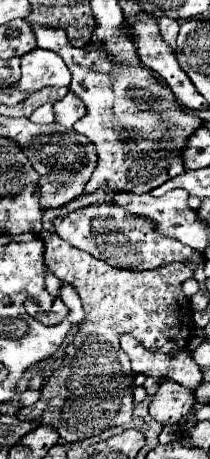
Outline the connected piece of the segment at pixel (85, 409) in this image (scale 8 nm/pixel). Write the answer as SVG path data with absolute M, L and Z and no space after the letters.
M50 233L44 235L44 245L46 245L46 253L44 253L46 265L50 267L50 271L58 279L68 281L76 289L78 297L82 299L86 317L80 323L72 343L66 347L64 363L60 367L62 371L56 371L48 377L46 385L40 391L38 403L34 403L32 407L24 407L26 413L20 413L20 419L34 421L36 425L50 425L58 431L58 435L66 443L74 443L74 441L98 435L110 427L126 425L132 421L134 381L128 381L128 377L132 375L130 361L128 361L128 355L120 349L118 335L130 333L148 351L164 353L170 357L174 357L180 349L184 349L188 345L188 341L194 337L192 305L190 305L190 299L186 297L186 293L182 291L182 283L186 279L192 279L194 273L184 263L170 263L170 265L164 265L160 269L142 271L142 273L140 271L120 271L120 269L110 267L108 263L104 263L100 259L94 259L92 255L88 255L80 249L70 247L64 239L60 239L58 235L50 235Z

